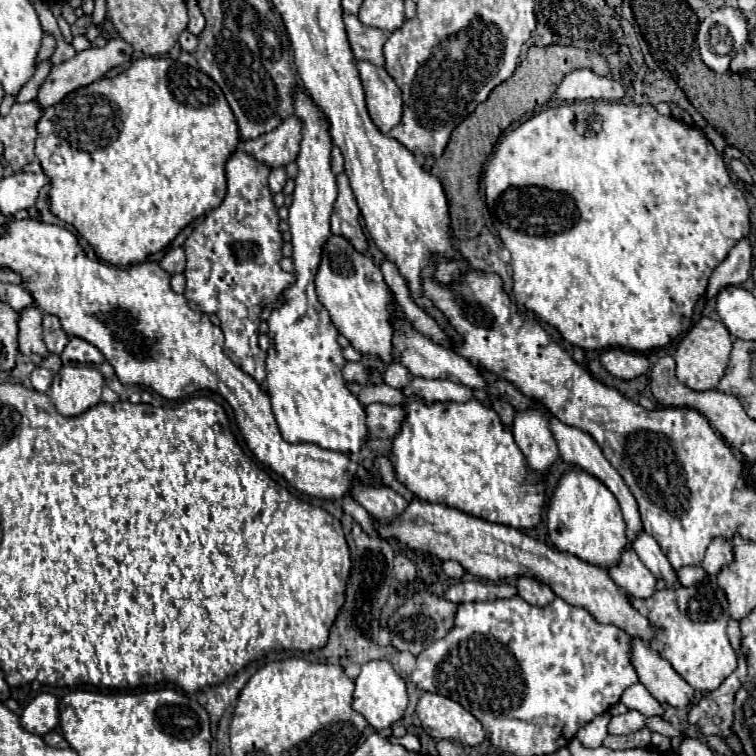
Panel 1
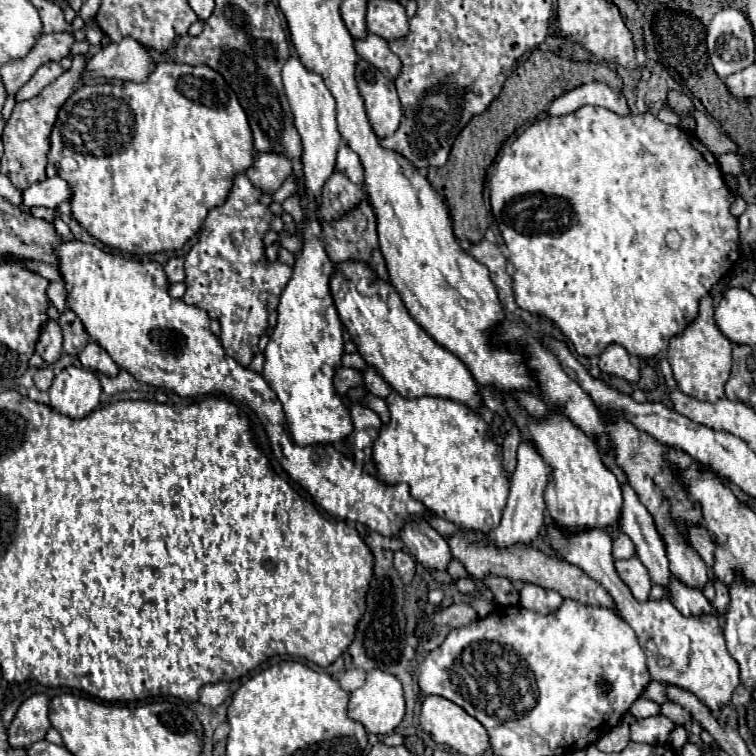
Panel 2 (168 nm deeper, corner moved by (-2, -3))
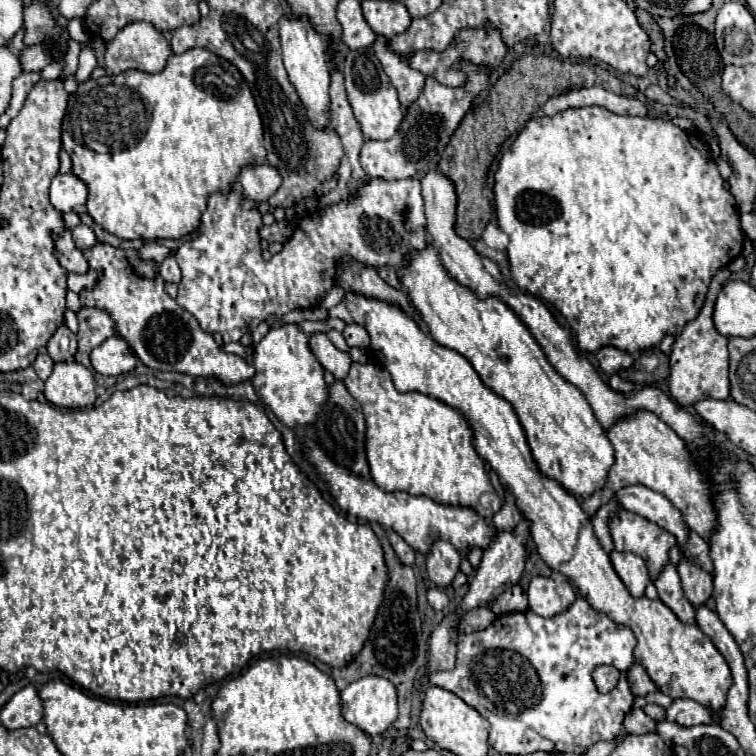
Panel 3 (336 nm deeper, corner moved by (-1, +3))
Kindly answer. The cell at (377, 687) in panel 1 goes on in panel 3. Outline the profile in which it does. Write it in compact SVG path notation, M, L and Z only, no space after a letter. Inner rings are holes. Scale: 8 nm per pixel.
M364 676L352 684L348 684L340 692L340 704L342 704L342 716L346 722L360 728L364 734L376 736L382 734L398 716L396 708L396 688L390 684L390 680L382 676Z

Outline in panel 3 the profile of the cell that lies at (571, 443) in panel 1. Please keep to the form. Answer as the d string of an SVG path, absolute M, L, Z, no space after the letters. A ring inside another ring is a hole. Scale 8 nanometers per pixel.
M668 564L662 570L662 576L654 582L658 588L658 598L678 616L680 622L684 624L696 624L696 610L694 606L684 598L682 586L680 586L680 576L672 564Z

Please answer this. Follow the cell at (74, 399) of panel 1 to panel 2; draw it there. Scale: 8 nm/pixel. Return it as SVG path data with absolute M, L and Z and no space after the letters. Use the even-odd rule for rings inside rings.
M69 366L61 370L59 376L55 376L51 388L51 406L73 420L85 418L91 410L99 406L99 396L101 396L101 384L95 372Z

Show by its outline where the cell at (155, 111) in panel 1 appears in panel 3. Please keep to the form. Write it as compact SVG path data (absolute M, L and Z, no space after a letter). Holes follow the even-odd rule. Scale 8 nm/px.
M192 48L184 54L172 54L168 60L168 66L158 74L148 74L142 70L126 70L118 76L102 76L98 80L86 80L78 84L76 94L68 98L68 112L62 122L62 146L72 158L72 172L86 182L88 186L88 214L94 218L96 224L100 224L110 234L124 238L124 240L154 240L154 238L184 238L198 230L200 216L206 210L206 202L210 194L222 192L228 194L232 190L232 184L236 182L240 170L244 166L256 166L266 162L266 148L264 148L264 130L262 130L262 118L254 100L254 94L244 80L244 76L238 72L238 68L216 56L214 52L206 48Z

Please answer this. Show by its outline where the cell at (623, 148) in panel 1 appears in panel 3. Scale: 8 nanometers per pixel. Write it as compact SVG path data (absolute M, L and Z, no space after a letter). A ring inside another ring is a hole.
M600 106L570 108L550 118L548 116L532 118L520 130L512 146L504 152L498 168L500 170L496 174L496 184L494 184L494 202L496 202L498 226L510 236L510 244L506 252L510 260L512 280L532 296L542 298L552 306L556 306L562 312L562 316L568 322L572 322L572 330L576 332L578 346L582 352L596 352L602 346L614 346L624 352L640 352L640 350L658 346L662 342L662 336L666 334L678 336L684 324L698 316L712 276L722 266L730 264L734 258L742 254L744 232L740 228L736 202L734 202L734 196L726 190L726 184L710 156L708 146L696 136L688 138L686 132L682 132L672 122L664 122L662 118L618 116Z

